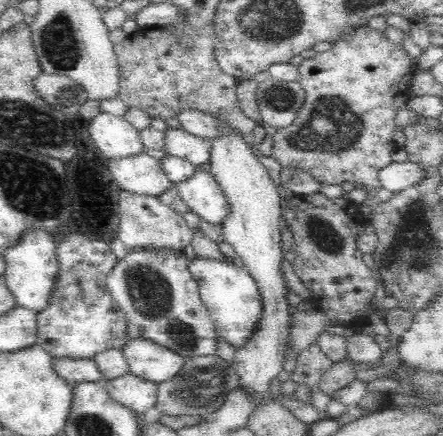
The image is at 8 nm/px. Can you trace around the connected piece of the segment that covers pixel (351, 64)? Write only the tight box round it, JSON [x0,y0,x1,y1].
[271,24,418,191]

